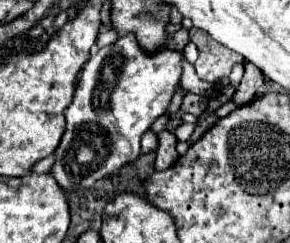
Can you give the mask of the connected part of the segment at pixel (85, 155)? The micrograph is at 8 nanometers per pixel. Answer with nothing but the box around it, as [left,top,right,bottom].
[51,34,183,194]

